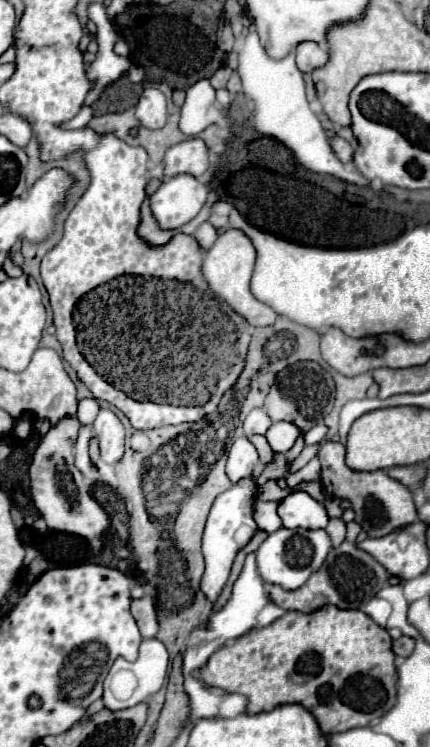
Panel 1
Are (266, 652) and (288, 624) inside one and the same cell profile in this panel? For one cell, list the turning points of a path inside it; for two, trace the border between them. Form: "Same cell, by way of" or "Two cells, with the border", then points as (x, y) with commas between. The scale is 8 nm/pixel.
Same cell, by way of (273, 636)

